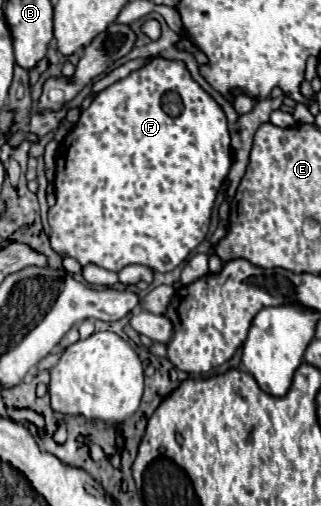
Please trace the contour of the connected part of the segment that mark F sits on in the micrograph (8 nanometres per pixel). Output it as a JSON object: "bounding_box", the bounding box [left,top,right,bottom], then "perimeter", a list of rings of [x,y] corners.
{"bounding_box":[49,56,231,272],"perimeter":[[[161,56],[149,58],[149,64],[145,64],[139,70],[133,70],[127,78],[123,78],[123,80],[115,82],[113,86],[105,88],[103,92],[99,92],[93,98],[93,102],[89,104],[89,108],[81,112],[77,126],[59,144],[57,172],[55,172],[57,204],[53,208],[49,208],[49,226],[51,226],[49,240],[51,240],[53,250],[59,252],[61,256],[63,254],[73,256],[81,266],[97,264],[97,266],[103,266],[103,268],[113,270],[113,272],[117,272],[117,270],[121,270],[123,266],[129,266],[129,264],[145,264],[145,266],[151,266],[157,272],[171,272],[175,266],[179,266],[189,256],[191,250],[195,250],[203,242],[203,238],[209,230],[209,220],[211,220],[213,204],[215,204],[215,198],[217,198],[217,186],[223,184],[223,180],[227,178],[229,168],[231,168],[229,144],[231,144],[231,136],[229,136],[225,112],[191,78],[185,64],[179,62],[179,60],[165,60]]]}

